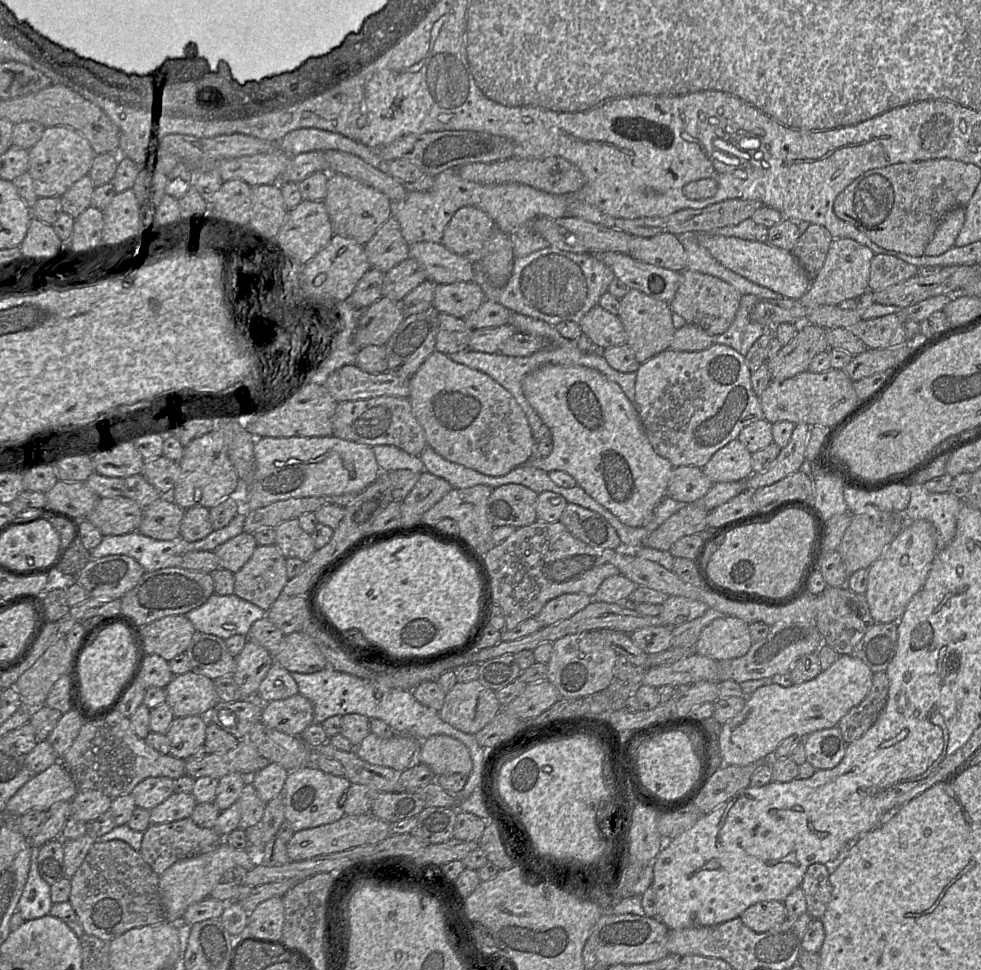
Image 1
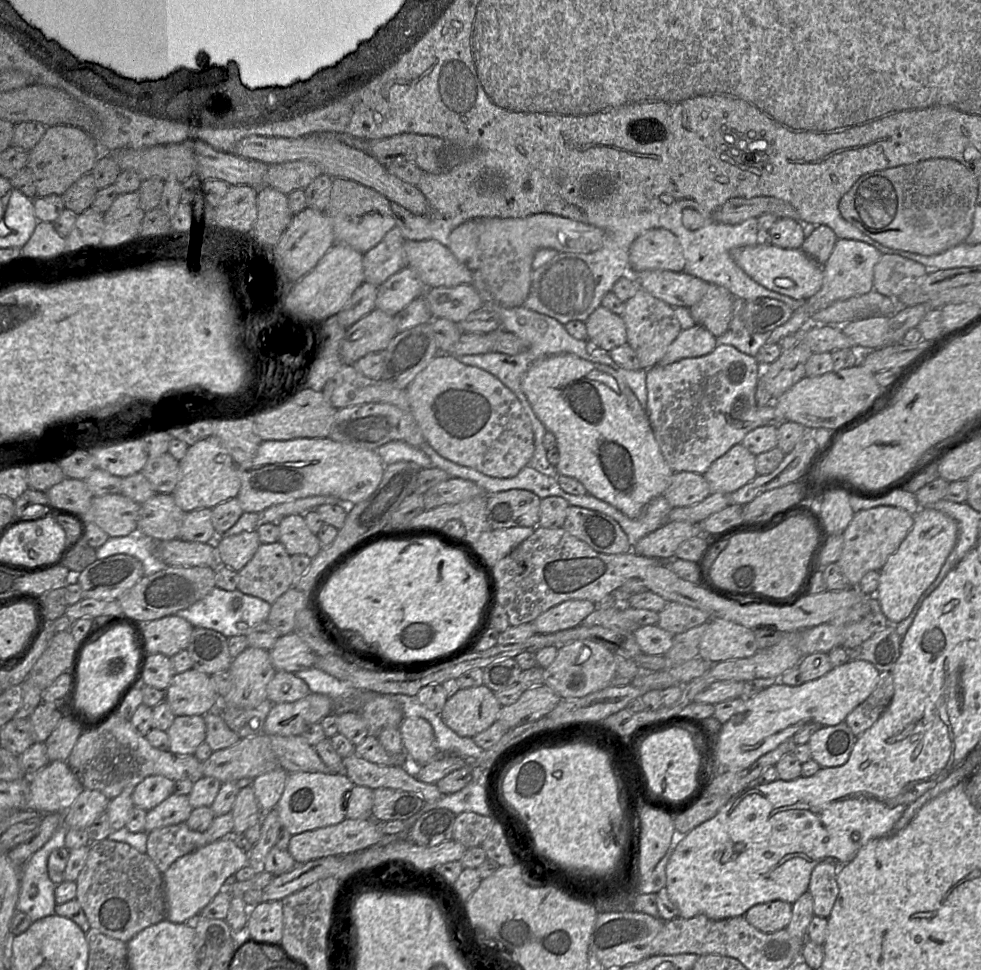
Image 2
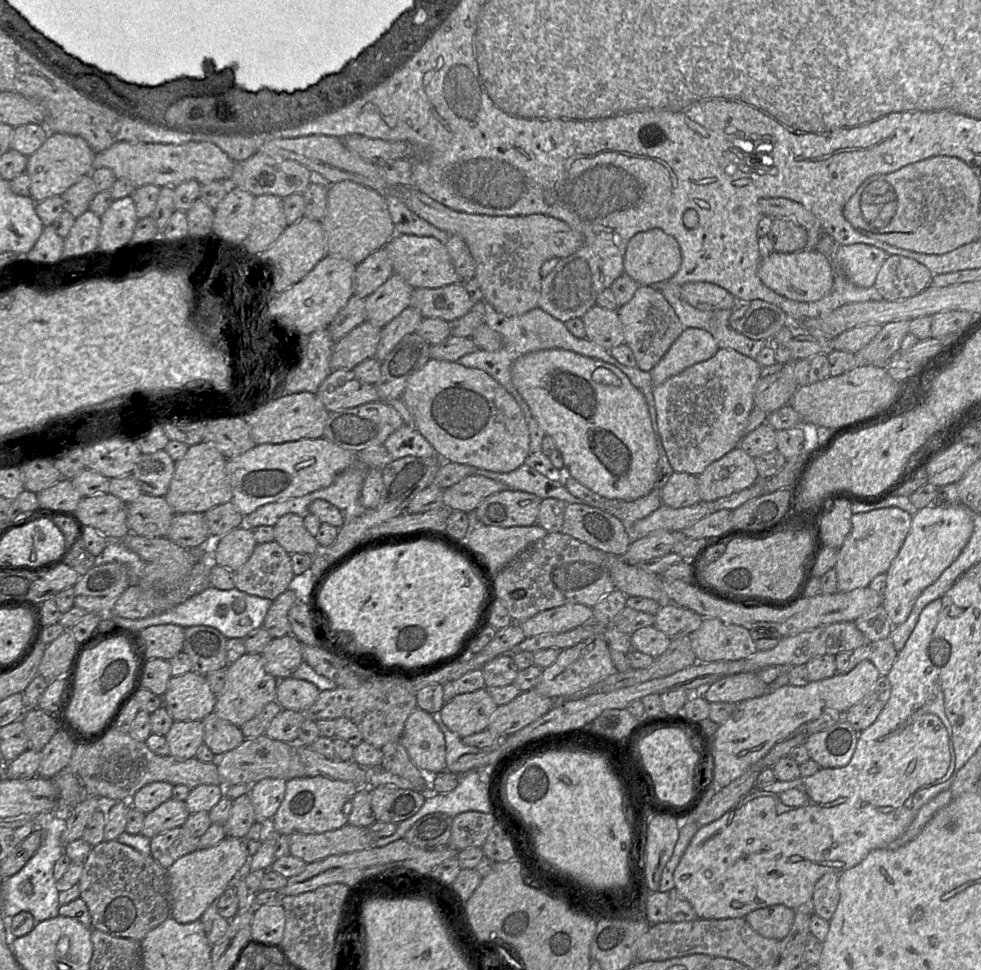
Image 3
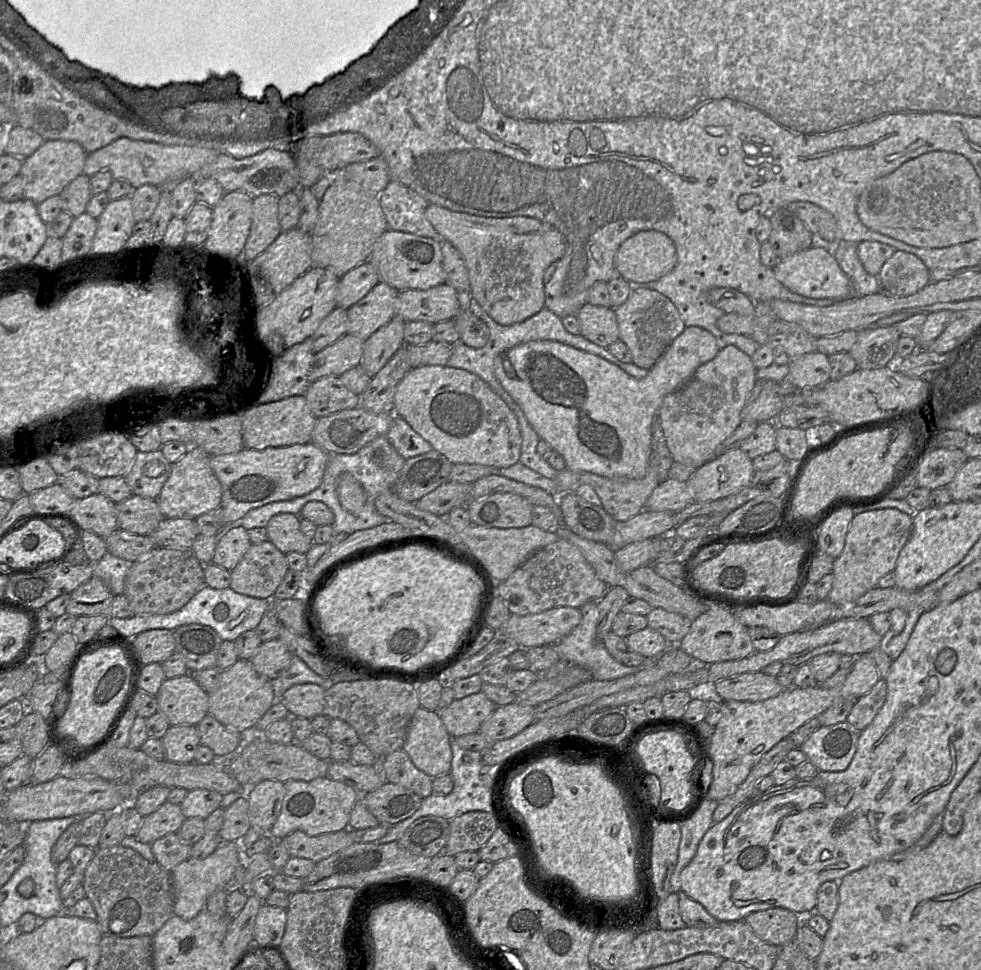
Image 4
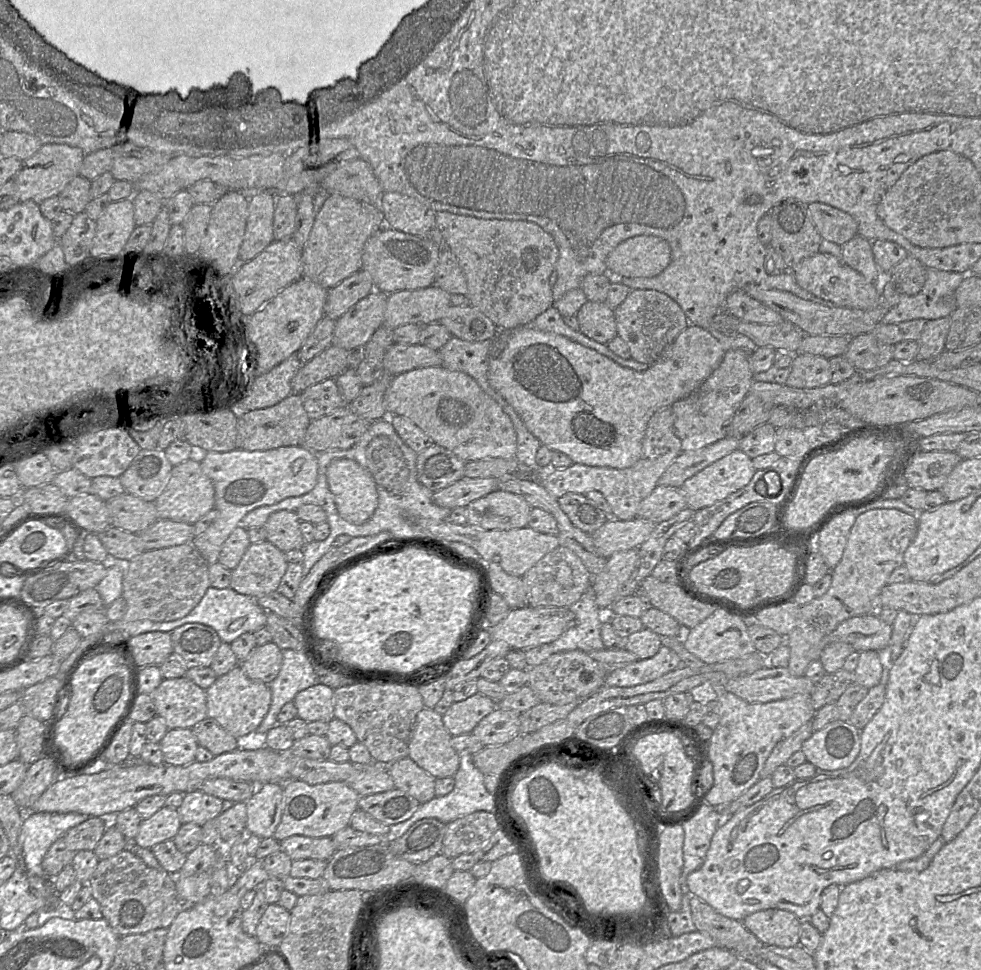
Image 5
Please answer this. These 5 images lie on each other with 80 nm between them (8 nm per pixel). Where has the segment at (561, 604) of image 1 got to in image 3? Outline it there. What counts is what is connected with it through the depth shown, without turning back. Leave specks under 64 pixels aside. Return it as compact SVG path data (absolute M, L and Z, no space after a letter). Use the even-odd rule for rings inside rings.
M565 604L541 611L522 623L518 623L526 638L541 634L570 631L589 623L593 609L582 604Z

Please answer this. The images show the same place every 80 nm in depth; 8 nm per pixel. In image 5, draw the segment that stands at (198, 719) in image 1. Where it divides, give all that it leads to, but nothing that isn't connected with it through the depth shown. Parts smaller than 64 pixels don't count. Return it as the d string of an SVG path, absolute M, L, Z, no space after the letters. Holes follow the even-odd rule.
M169 729L159 746L164 764L186 766L195 761L199 744L192 729Z

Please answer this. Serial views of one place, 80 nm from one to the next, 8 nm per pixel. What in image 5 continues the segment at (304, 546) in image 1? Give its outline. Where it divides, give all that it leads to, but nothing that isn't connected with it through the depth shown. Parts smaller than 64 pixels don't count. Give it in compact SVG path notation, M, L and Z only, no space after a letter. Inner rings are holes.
M278 510L272 513L264 524L264 528L267 532L266 540L282 552L292 549L303 550L306 544L296 511Z

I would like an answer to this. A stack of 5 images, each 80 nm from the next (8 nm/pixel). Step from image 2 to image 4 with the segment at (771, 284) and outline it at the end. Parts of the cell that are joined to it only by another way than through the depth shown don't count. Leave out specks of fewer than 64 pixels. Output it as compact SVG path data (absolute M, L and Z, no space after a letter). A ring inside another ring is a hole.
M808 248L780 259L772 269L775 278L791 292L811 299L843 301L852 297L848 276L839 267L833 252L823 248Z

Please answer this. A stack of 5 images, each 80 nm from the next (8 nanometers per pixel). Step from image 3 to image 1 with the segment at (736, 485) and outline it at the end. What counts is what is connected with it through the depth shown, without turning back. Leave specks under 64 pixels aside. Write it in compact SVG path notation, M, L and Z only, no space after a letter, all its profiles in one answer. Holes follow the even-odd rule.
M734 439L716 451L701 469L713 483L745 482L753 474L752 454Z

